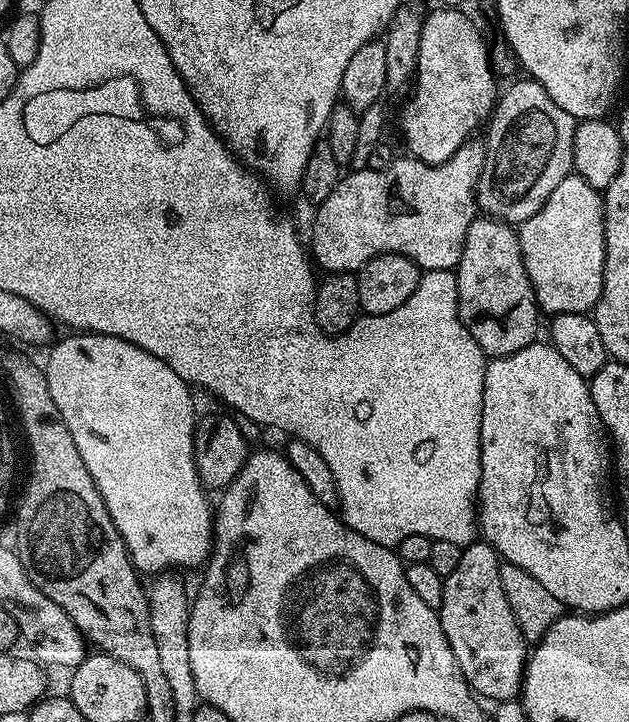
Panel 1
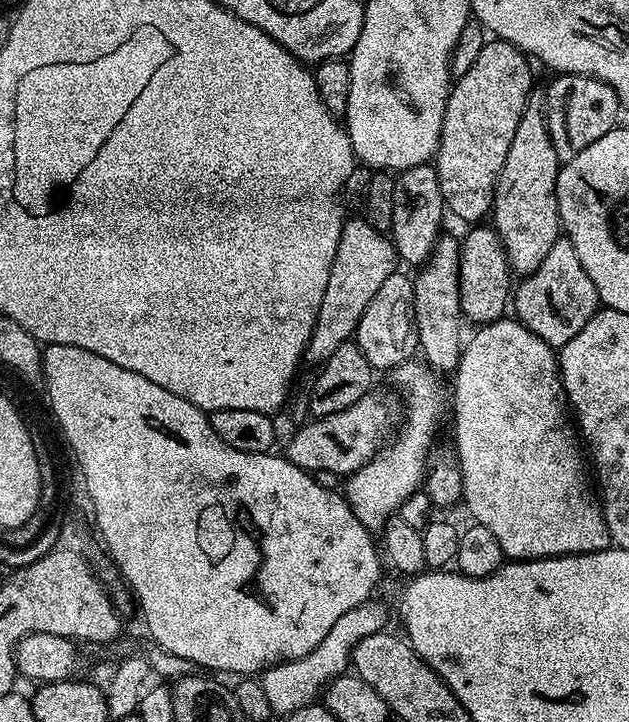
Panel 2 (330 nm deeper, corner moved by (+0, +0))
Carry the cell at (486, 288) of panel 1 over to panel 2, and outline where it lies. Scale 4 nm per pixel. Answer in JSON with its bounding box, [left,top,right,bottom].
[490,94,562,276]

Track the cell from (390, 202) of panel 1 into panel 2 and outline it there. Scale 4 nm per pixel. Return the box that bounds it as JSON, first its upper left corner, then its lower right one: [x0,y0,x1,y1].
[302,218,397,365]

